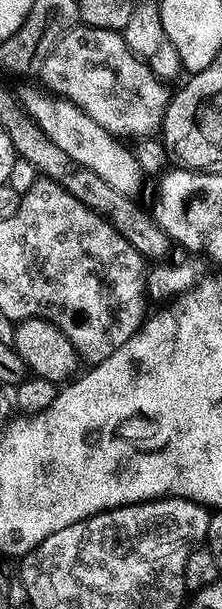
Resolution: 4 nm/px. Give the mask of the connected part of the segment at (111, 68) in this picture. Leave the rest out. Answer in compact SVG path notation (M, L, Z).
M72 28L54 46L38 76L44 79L44 88L76 103L116 136L151 137L164 123L169 89L164 89L167 87L156 75L132 55L123 35L114 30Z

